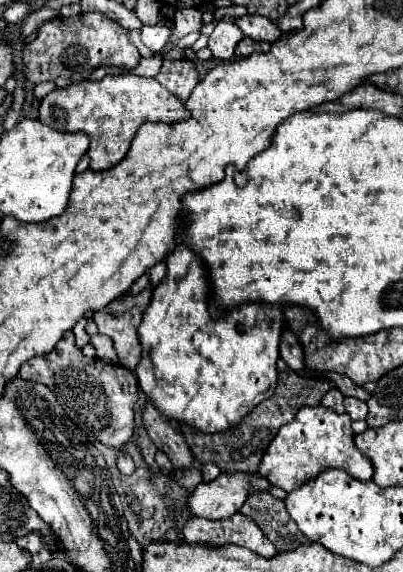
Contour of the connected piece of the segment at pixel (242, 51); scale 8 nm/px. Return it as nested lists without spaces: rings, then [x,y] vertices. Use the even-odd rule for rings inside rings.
[[[244,37],[238,47],[236,47],[236,57],[248,57],[252,53],[264,53],[270,49],[270,43],[264,43],[264,41],[254,41],[254,39],[248,39]]]

